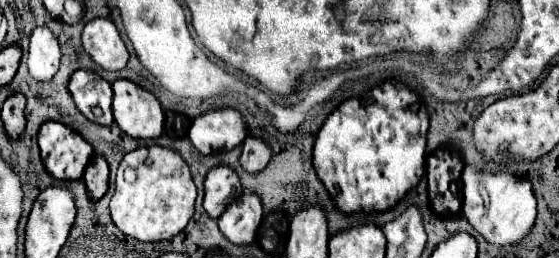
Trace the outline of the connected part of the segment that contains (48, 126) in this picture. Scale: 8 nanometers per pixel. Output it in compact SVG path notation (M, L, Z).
M46 122L38 132L38 146L44 168L56 180L78 180L92 156L92 146L72 128Z

